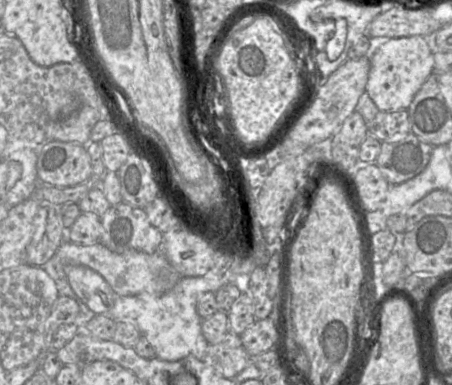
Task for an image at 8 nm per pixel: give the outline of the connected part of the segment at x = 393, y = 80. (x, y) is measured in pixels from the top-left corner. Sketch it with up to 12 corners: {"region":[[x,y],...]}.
{"region":[[420,35],[374,41],[365,92],[408,110],[434,72]]}

